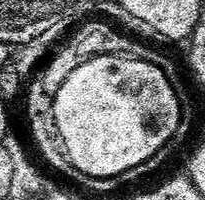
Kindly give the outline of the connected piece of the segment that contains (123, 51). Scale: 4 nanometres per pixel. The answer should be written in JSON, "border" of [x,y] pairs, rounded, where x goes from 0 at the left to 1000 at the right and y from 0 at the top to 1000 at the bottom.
{"border":[[[449,100],[400,105],[390,125],[312,195],[293,245],[215,315],[210,345],[190,370],[190,400],[210,420],[210,460],[229,460],[229,480],[273,490],[288,440],[307,440],[307,420],[346,380],[346,360],[366,360],[366,340],[405,340],[405,320],[424,320],[424,300],[463,300],[483,280],[580,280],[620,300],[698,300],[717,320],[756,320],[815,380],[815,400],[829,420],[854,435],[888,425],[883,350],[815,275],[780,270],[776,255],[741,250],[737,235],[702,230],[698,215],[663,210],[649,190],[624,190],[600,155],[566,150],[532,110],[444,105]]]}

